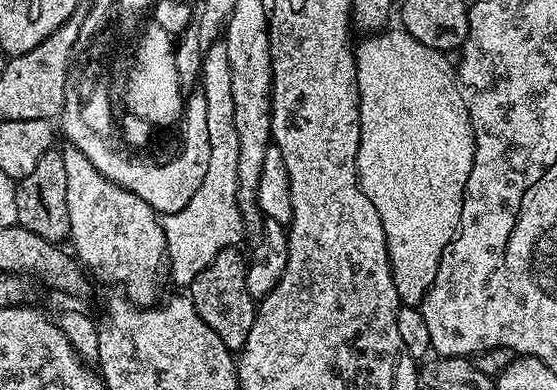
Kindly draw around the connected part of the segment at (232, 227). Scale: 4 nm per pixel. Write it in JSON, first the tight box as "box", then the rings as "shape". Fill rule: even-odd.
{"box":[160,39,246,287],"shape":[[[218,39],[204,50],[200,60],[201,85],[199,91],[207,103],[207,139],[211,143],[211,160],[207,163],[207,175],[199,183],[199,191],[191,195],[191,203],[174,213],[166,213],[160,218],[165,232],[165,255],[167,273],[181,287],[188,285],[219,255],[219,251],[240,246],[241,237],[246,236],[245,224],[239,211],[237,192],[239,191],[239,131],[235,131],[235,99],[231,96],[231,59],[227,59],[227,47],[224,40]]]}

